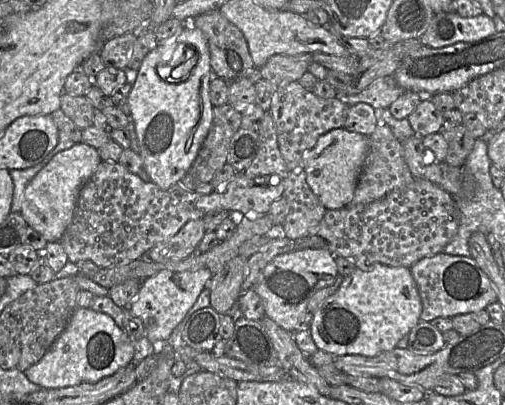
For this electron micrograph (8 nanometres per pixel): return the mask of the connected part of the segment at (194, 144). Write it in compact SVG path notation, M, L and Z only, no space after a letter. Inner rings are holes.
M190 21L179 34L159 40L158 46L146 55L137 71L128 96L130 120L135 125L144 170L151 182L161 189L166 190L183 178L208 134L213 119L210 100L210 80L213 77L207 38L201 30L191 26ZM193 51L197 62L186 80L175 83L158 75L159 65L174 67L183 57L191 59L189 52ZM180 54L183 55L174 63Z

